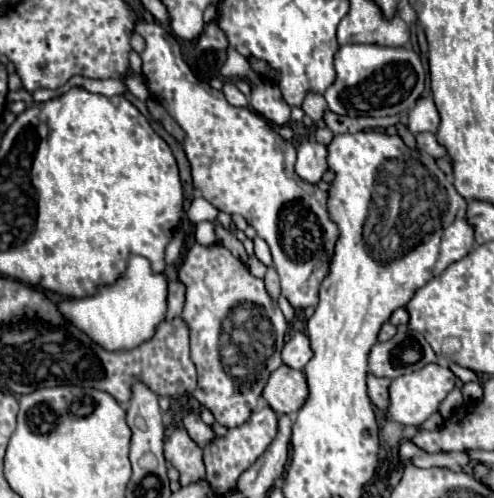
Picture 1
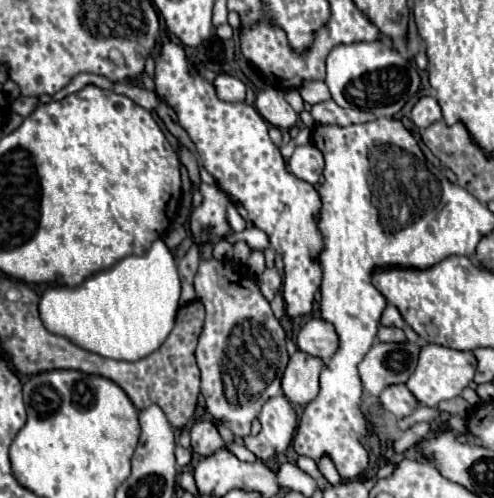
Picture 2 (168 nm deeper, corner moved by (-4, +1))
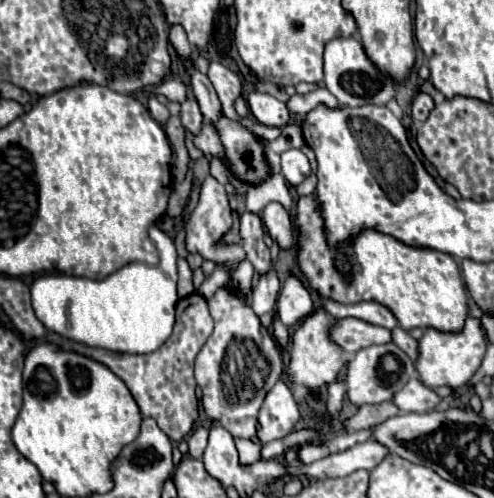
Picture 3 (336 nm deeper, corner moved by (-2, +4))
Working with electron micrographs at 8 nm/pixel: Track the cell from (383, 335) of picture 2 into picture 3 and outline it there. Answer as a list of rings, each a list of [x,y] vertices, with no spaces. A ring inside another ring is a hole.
[[[395,327],[395,329],[393,329],[393,343],[395,343],[397,347],[401,347],[401,349],[411,357],[411,361],[417,361],[419,343],[417,343],[405,329],[401,329],[401,327]]]

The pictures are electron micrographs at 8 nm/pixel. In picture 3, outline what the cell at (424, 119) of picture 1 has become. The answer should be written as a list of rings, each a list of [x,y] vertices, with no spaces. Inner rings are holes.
[[[419,93],[419,95],[413,99],[413,115],[411,115],[411,117],[413,117],[415,121],[425,121],[433,107],[435,107],[433,99],[431,99],[427,93]]]

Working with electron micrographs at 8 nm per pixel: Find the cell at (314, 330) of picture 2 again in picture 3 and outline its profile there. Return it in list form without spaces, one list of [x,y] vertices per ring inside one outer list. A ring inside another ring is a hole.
[[[339,319],[331,329],[331,339],[343,347],[345,353],[357,353],[369,345],[391,343],[391,331],[379,325],[371,325],[359,319]]]

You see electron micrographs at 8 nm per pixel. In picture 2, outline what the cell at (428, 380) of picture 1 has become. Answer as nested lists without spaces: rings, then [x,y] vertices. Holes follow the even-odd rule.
[[[427,344],[427,346],[423,346],[423,354],[419,356],[419,364],[417,364],[415,372],[407,380],[407,388],[415,396],[419,406],[435,408],[439,402],[451,400],[461,394],[461,390],[473,380],[475,364],[477,364],[477,360],[473,358],[471,352],[459,352],[459,350],[451,350],[445,346]]]

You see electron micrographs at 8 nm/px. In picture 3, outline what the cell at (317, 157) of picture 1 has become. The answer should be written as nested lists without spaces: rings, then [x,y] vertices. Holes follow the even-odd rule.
[[[287,149],[285,153],[281,153],[281,173],[289,181],[289,185],[297,187],[311,173],[309,159],[301,149]]]

